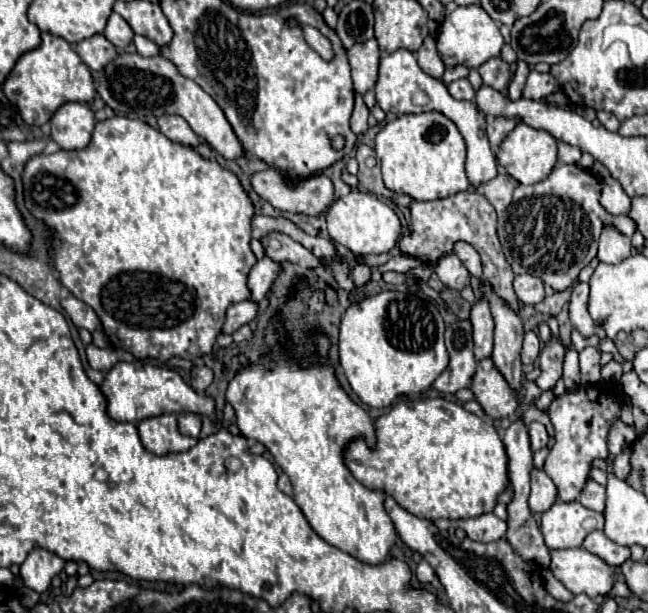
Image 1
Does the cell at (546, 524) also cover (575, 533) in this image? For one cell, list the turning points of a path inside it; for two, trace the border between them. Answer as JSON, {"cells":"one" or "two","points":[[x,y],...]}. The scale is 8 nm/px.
{"cells":"one","points":[[568,528]]}

